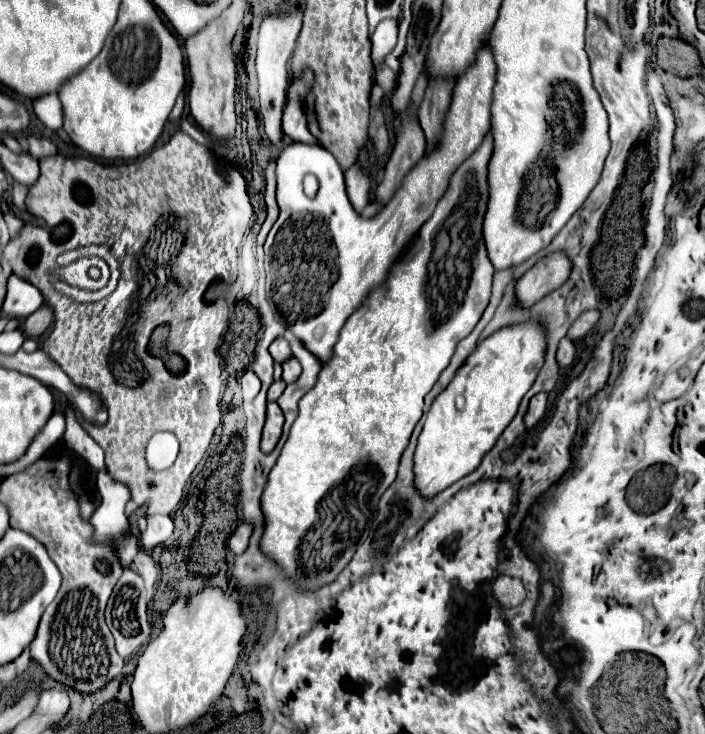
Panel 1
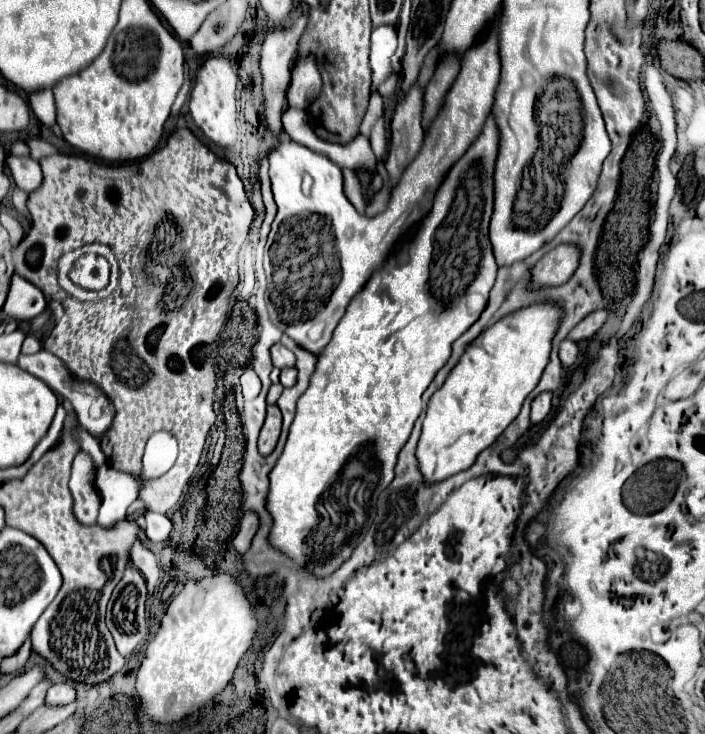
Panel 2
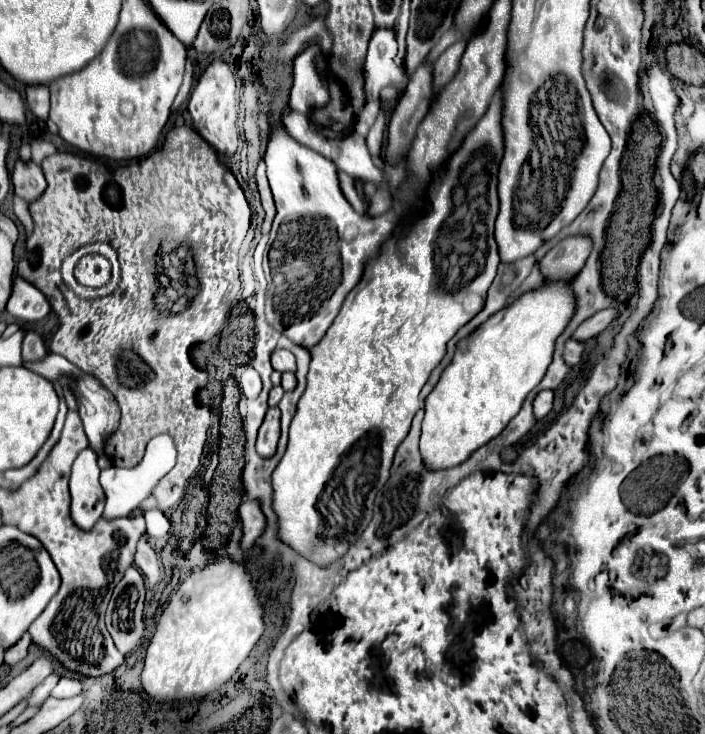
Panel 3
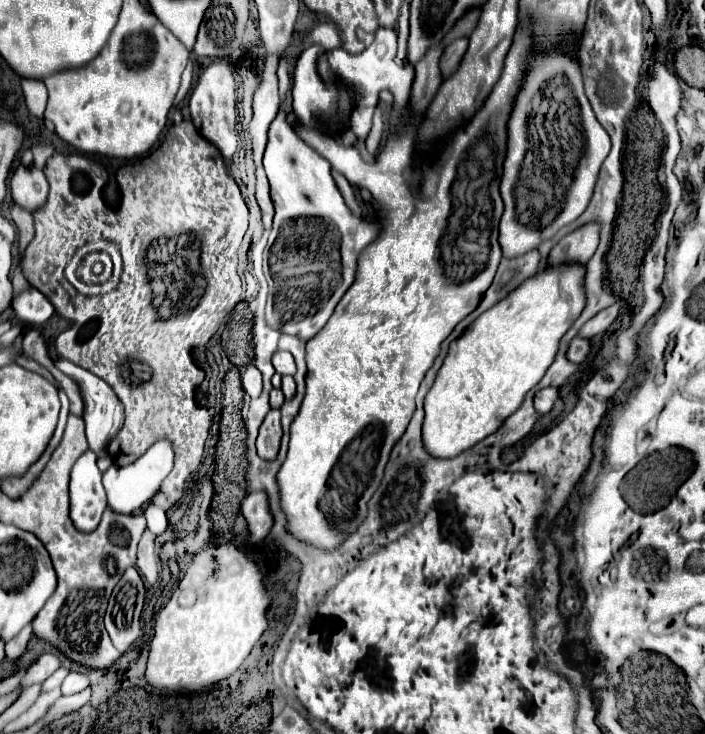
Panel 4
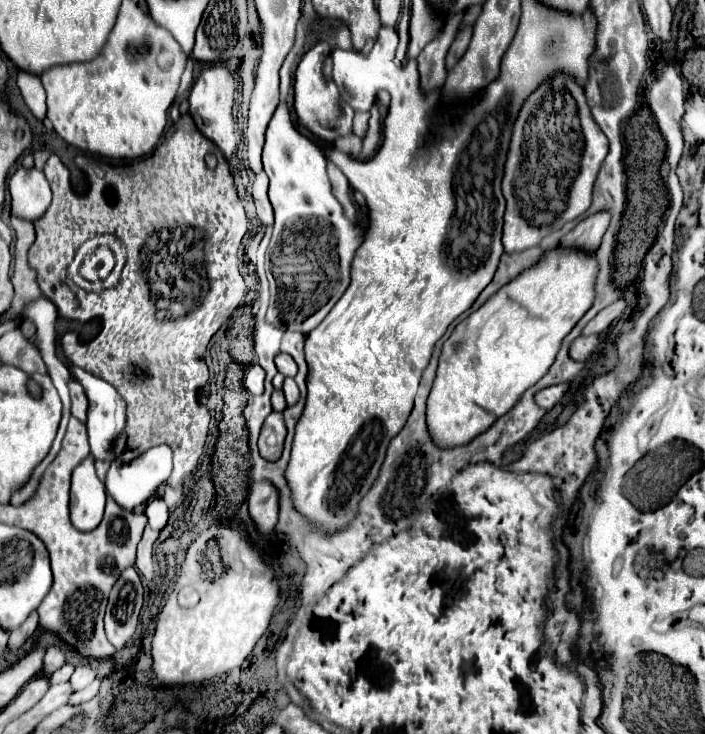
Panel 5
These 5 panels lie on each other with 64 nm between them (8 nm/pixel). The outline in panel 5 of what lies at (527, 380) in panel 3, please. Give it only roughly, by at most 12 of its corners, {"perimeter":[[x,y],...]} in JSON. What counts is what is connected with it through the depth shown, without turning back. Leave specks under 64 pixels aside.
{"perimeter":[[554,246],[452,330],[426,410],[470,442],[592,306],[596,252]]}

